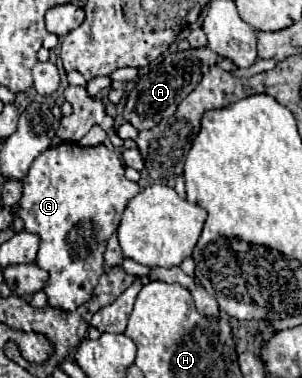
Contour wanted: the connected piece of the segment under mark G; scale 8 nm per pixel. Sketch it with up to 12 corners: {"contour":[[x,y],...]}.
{"contour":[[41,152],[17,214],[41,238],[47,304],[93,300],[141,188],[119,152]]}

